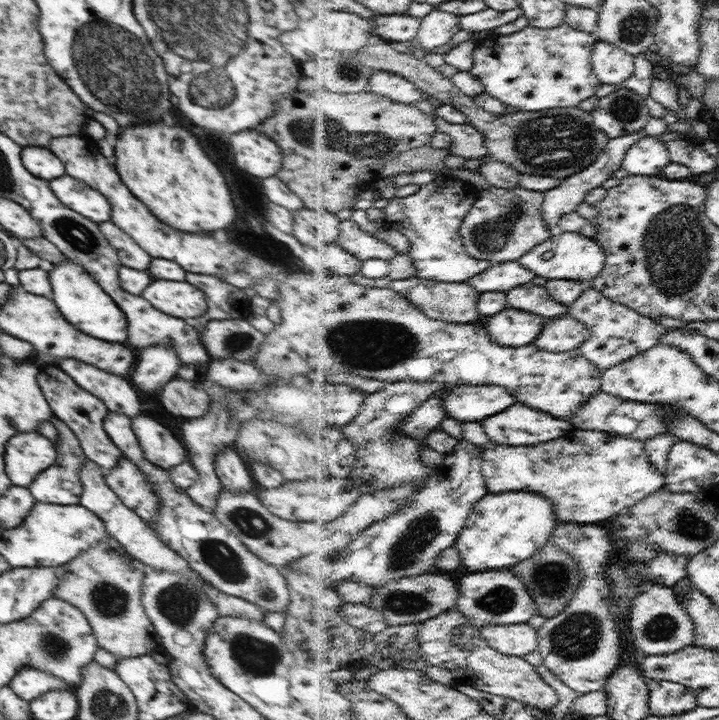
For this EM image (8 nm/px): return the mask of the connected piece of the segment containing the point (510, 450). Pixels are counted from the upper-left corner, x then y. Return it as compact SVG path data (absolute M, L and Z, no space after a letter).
M578 428L562 438L531 446L510 446L491 441L484 449L483 473L492 493L530 491L542 494L554 501L562 523L595 524L612 516L618 517L626 509L666 487L666 472L658 470L653 463L644 440L602 430Z

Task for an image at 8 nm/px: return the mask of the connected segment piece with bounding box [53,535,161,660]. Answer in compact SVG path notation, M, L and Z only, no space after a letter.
M106 535L88 552L67 562L61 583L53 590L54 597L78 607L88 619L99 648L115 657L130 658L148 655L161 649L161 640L141 603L143 578L147 567L131 557L114 537Z

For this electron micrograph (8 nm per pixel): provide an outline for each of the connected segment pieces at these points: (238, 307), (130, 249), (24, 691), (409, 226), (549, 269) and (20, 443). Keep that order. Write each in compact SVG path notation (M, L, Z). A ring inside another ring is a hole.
M188 272L188 282L198 286L206 294L206 302L208 302L206 316L186 320L193 327L196 326L200 344L202 344L201 334L208 321L249 318L252 315L249 307L249 292L226 284L216 276L204 276L204 274Z
M111 221L102 222L102 224L98 224L98 227L102 234L108 238L108 243L118 250L118 258L120 258L122 266L130 266L130 268L136 268L136 270L148 268L150 256L138 244L134 244L134 240L128 234L124 234Z
M27 666L15 673L9 686L16 696L28 704L46 692L68 690L68 685L61 678L33 666Z
M439 174L431 183L407 197L394 197L385 209L391 228L406 234L412 242L411 255L418 268L418 276L442 282L470 282L494 266L491 260L470 255L461 231L470 211L478 203L480 191L464 180Z
M563 231L541 246L534 248L520 261L526 266L526 269L532 270L548 280L571 279L593 286L592 283L597 281L606 269L608 255L606 255L606 248L598 243L597 238L592 239L581 233Z
M37 431L17 432L6 442L5 473L13 486L28 488L34 478L55 464L57 456L49 438Z

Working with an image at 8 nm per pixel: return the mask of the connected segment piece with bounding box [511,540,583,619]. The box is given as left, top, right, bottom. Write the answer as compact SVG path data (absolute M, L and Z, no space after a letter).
M553 540L538 552L536 557L520 562L511 569L528 585L532 596L537 600L540 614L548 619L564 613L569 608L583 583L581 562Z

